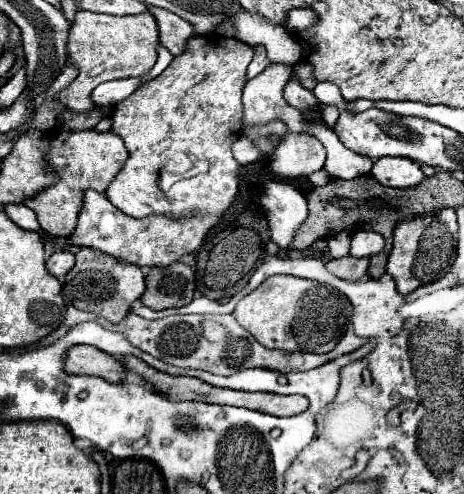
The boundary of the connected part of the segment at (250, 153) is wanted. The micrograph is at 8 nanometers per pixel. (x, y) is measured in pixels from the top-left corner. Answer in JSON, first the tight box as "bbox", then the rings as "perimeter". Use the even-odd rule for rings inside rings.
{"bbox":[233,137,261,165],"perimeter":[[[239,137],[235,143],[233,143],[233,155],[235,159],[241,163],[241,165],[249,165],[253,161],[257,161],[261,157],[261,151],[257,151],[257,145],[251,143],[249,139],[245,137]]]}

